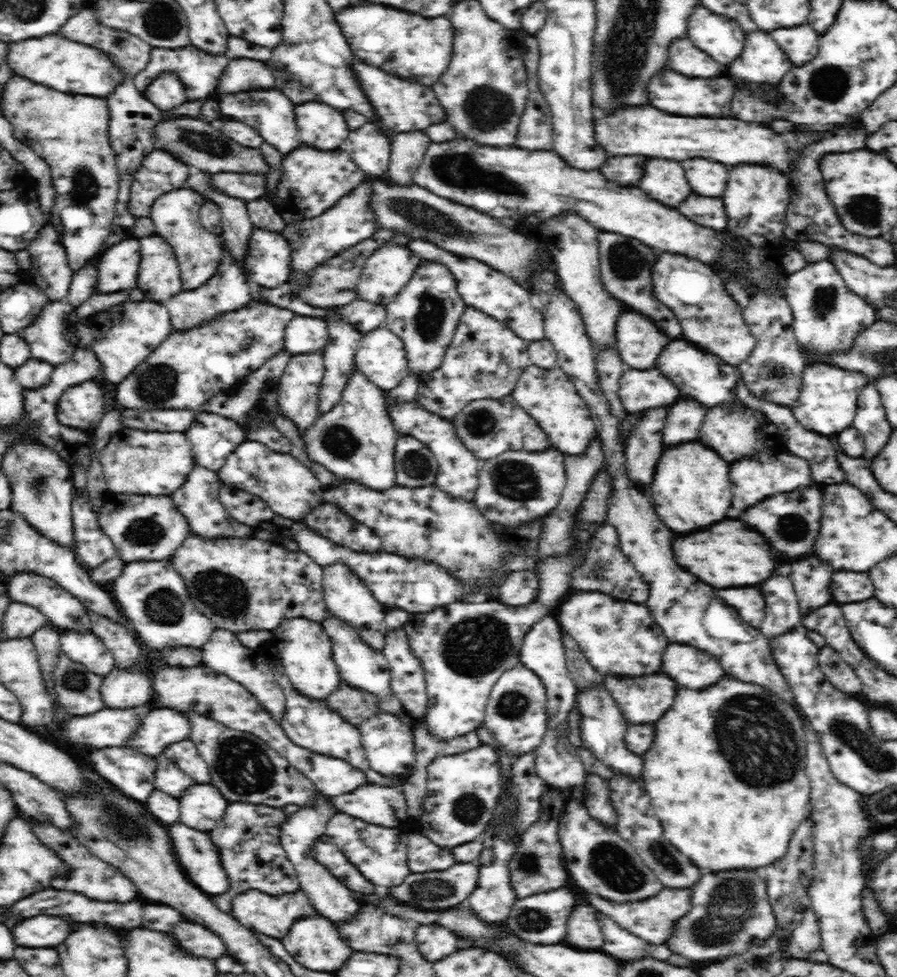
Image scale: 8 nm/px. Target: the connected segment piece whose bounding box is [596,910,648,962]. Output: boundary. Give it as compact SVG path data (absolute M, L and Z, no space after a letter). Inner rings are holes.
M596 910L600 920L601 931L604 935L604 944L601 946L604 953L620 961L638 960L646 958L646 942L630 934L628 930L622 930L607 914L600 914Z

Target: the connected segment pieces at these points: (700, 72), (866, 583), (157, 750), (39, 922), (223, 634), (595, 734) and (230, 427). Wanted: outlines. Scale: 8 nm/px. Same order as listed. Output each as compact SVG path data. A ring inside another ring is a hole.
M688 38L674 42L674 50L670 50L670 68L680 74L698 78L714 78L722 74L722 66L714 62L714 58L698 50Z
M842 570L842 572L834 572L832 574L832 596L836 602L862 602L874 596L874 586L870 582L870 576L864 572L850 572L850 570Z
M168 707L152 709L141 722L136 736L122 748L129 747L158 759L168 746L187 740L190 728L189 719L180 712Z
M36 916L24 922L18 922L14 930L14 942L17 947L48 948L58 946L70 934L70 922L50 916Z
M218 630L210 634L209 641L202 649L202 664L210 667L220 675L229 676L239 682L248 692L251 692L263 709L278 723L285 715L285 694L282 687L293 688L288 676L284 674L284 666L280 656L273 658L265 649L254 650L244 646L231 630Z
M595 684L594 687L579 691L577 701L580 715L582 715L580 735L586 749L613 774L622 773L632 779L640 778L642 776L642 758L640 755L633 754L625 746L624 737L630 725L627 725L626 720L623 719L613 695L605 689L603 684Z
M202 410L184 434L191 444L195 464L208 470L220 470L229 454L232 454L244 438L244 428L232 418Z

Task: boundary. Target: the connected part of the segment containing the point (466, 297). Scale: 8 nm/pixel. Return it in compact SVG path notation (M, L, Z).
M412 239L405 247L408 247L421 261L436 262L450 270L458 284L459 296L466 307L473 307L475 310L480 310L482 313L508 324L518 337L526 339L528 342L545 338L542 313L536 307L529 290L519 285L513 278L500 273L488 264L479 262L474 258L454 255L445 248L437 246L436 243L426 242L424 239Z

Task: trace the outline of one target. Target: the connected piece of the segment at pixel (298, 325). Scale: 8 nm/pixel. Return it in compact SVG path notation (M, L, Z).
M297 315L285 328L285 349L293 355L322 353L330 335L327 322L310 315Z

